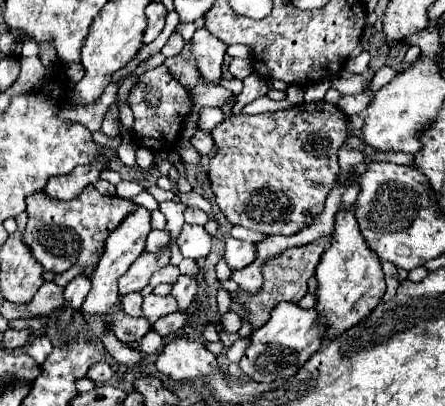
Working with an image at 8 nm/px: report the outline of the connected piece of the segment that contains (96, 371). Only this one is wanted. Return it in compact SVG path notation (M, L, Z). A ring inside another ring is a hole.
M97 362L87 372L87 378L91 378L93 382L99 382L99 384L109 382L111 376L113 376L113 370L111 370L111 366L107 362Z

